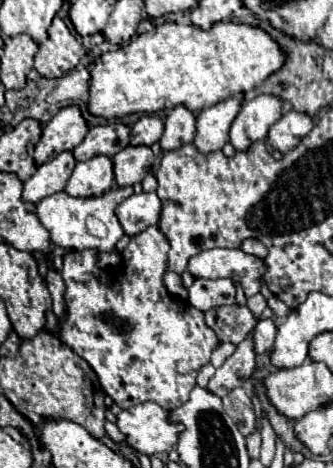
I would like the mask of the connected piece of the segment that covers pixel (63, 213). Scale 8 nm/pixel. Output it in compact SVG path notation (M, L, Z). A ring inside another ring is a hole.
M123 187L123 189L111 189L99 197L71 197L67 195L65 191L59 191L57 195L51 195L51 197L45 197L41 203L37 203L37 211L35 215L39 217L41 225L49 231L49 237L51 237L51 243L57 245L57 247L63 247L63 249L99 249L99 251L113 251L115 243L123 237L123 231L121 231L121 225L117 223L117 217L115 217L115 207L127 199L129 195L133 195L133 189L131 187ZM93 215L97 219L101 219L105 225L107 225L107 237L99 239L99 237L91 237L87 233L87 227L85 227L85 219Z

